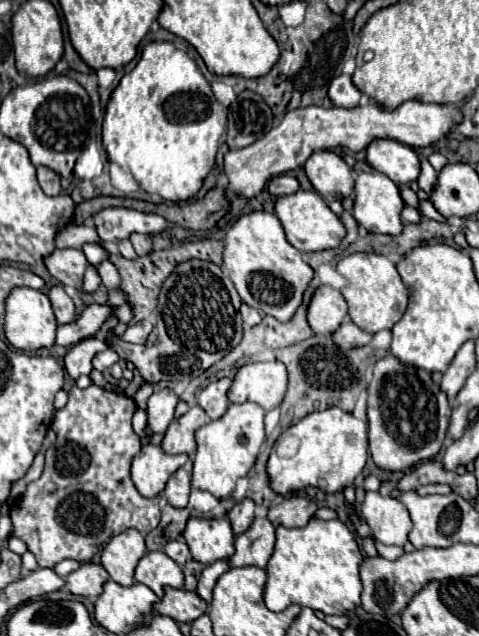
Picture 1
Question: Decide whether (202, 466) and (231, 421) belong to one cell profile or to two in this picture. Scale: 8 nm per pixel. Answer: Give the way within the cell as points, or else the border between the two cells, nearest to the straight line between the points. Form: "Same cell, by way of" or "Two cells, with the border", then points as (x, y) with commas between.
Same cell, by way of (208, 467), (228, 443)

